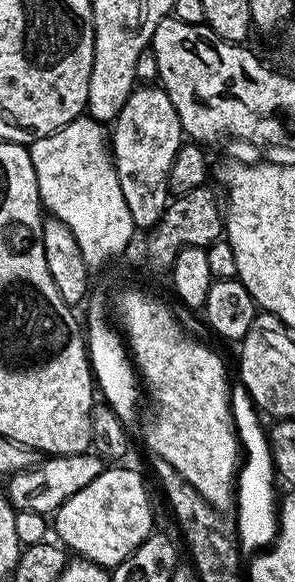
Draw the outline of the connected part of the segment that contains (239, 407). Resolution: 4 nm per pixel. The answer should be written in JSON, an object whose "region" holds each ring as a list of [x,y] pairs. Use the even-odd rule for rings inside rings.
{"region":[[[242,386],[231,389],[232,423],[236,425],[236,434],[242,449],[242,483],[236,489],[234,501],[234,528],[238,533],[238,543],[245,553],[252,554],[264,550],[275,541],[278,531],[278,496],[268,487],[274,480],[272,450],[268,446],[265,429],[260,429],[261,417],[252,402],[252,397]],[[256,548],[256,549],[255,549]]]}

